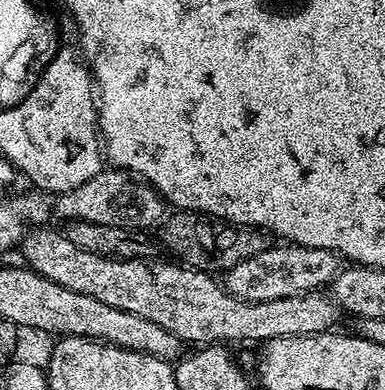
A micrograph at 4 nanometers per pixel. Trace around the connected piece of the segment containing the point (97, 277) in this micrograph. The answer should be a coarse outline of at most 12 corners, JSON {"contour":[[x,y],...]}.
{"contour":[[25,234],[42,277],[185,344],[331,332],[323,294],[235,299],[206,271]]}

